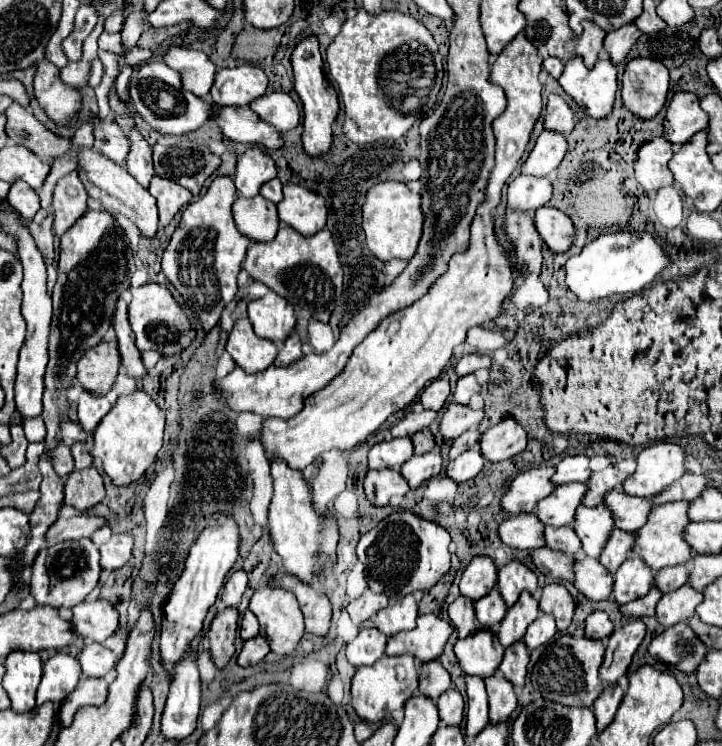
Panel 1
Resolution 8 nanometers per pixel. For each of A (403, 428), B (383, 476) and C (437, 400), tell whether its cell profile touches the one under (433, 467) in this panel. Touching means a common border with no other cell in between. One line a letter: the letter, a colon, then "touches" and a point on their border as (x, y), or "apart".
A: apart
B: touches (405, 479)
C: apart

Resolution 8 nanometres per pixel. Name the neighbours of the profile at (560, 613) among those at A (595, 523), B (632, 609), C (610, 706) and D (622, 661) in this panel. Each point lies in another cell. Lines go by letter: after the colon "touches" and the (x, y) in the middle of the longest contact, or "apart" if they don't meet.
A: apart
B: apart
C: apart
D: apart

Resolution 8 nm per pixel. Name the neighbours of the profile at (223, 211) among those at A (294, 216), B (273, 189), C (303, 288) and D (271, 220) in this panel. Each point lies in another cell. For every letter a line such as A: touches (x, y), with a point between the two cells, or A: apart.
A: apart
B: apart
C: touches (244, 258)
D: touches (235, 221)

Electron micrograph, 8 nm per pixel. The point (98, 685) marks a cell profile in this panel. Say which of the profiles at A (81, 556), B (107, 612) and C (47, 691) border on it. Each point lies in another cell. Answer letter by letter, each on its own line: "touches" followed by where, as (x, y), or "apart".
A: apart
B: apart
C: touches (70, 692)

